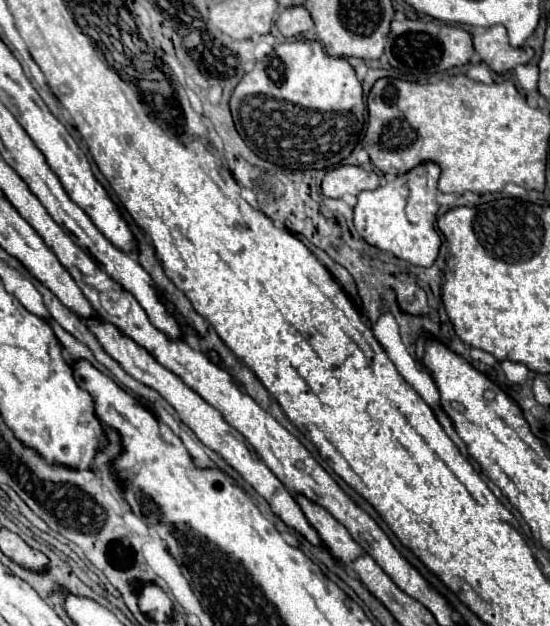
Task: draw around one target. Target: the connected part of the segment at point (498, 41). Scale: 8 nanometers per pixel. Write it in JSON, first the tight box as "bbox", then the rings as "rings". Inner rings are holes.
{"bbox":[474,26,534,74],"rings":[[[492,26],[482,34],[474,36],[474,50],[478,56],[498,74],[514,70],[518,64],[528,64],[534,58],[534,50],[512,48],[508,42],[508,34],[504,26]]]}

